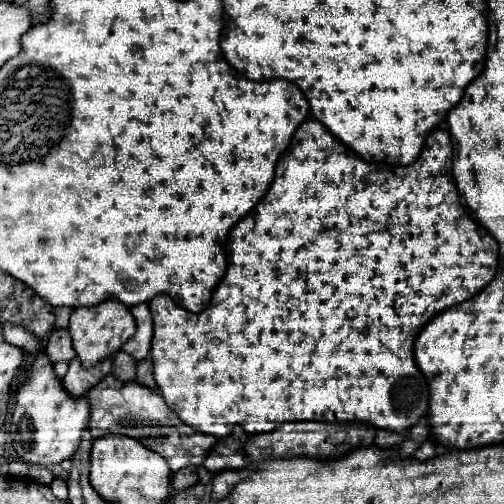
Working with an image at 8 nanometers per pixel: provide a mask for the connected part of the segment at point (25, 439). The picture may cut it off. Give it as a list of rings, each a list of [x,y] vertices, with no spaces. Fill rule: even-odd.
[[[39,351],[27,371],[27,379],[17,387],[15,393],[15,411],[13,423],[9,429],[11,445],[15,453],[35,465],[57,465],[63,459],[73,457],[81,443],[83,431],[89,427],[89,399],[87,395],[73,397],[63,389],[59,377],[53,371],[53,363],[49,361],[45,351]]]

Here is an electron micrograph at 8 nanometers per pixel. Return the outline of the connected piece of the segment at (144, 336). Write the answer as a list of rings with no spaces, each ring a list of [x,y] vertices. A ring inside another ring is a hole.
[[[147,303],[131,307],[135,323],[137,323],[137,333],[123,345],[123,351],[127,351],[135,361],[143,361],[149,355],[151,349],[151,339],[153,339],[153,319],[147,309]]]

